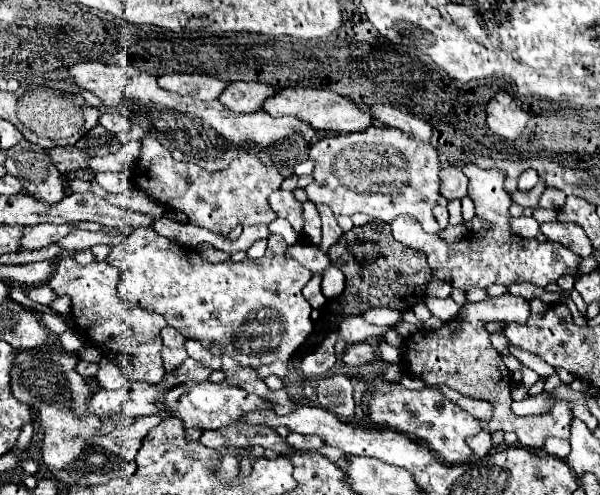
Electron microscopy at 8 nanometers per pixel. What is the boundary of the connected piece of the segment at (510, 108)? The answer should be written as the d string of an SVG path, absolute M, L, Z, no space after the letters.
M497 92L489 102L487 102L487 128L503 138L515 140L519 138L519 134L523 132L523 126L529 118L529 114L525 110L521 110L517 106L517 102L505 92Z

